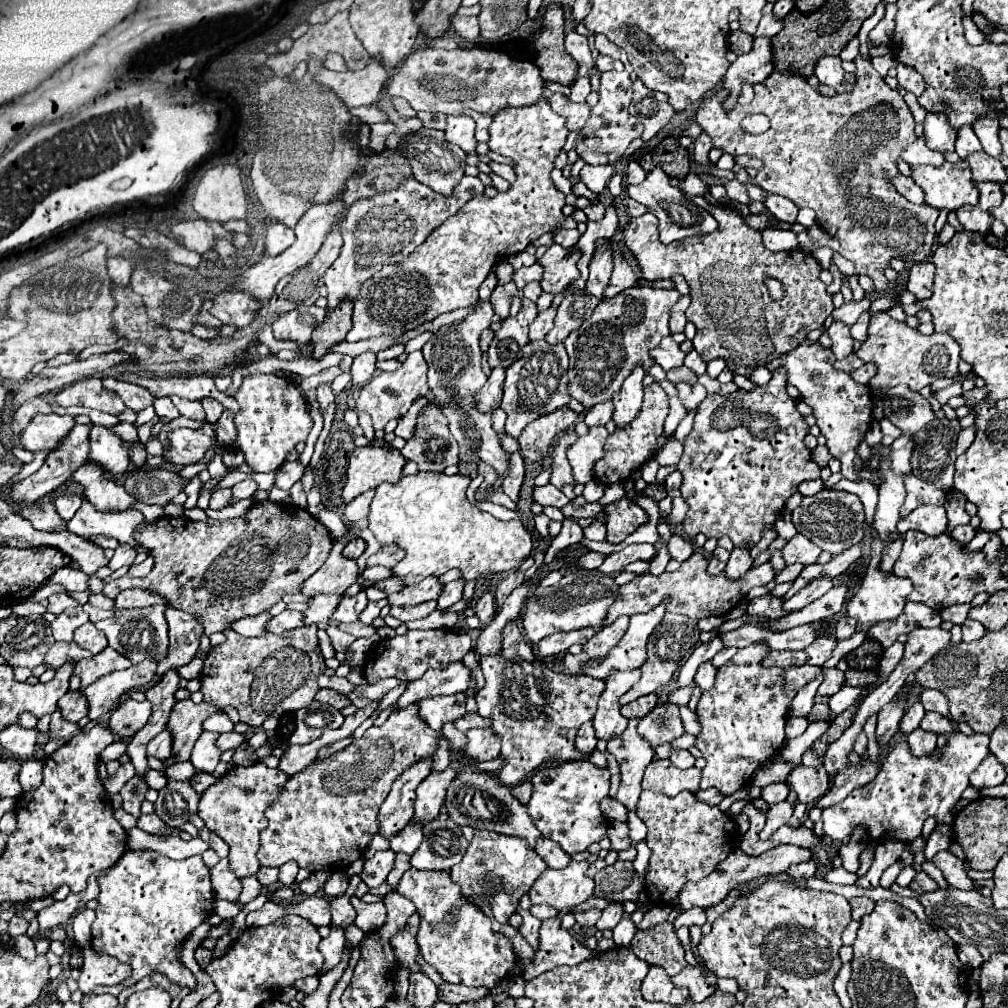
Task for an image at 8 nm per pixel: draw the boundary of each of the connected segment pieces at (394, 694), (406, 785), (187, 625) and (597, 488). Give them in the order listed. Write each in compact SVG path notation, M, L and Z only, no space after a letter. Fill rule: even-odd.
M401 684L399 688L393 688L389 694L385 694L385 696L383 696L383 700L379 702L379 708L377 708L377 710L371 714L371 718L377 718L377 716L379 716L379 712L387 710L389 706L393 706L393 704L397 702L397 698L399 698L403 692L405 692L405 684Z
M421 760L419 764L411 766L399 780L395 780L389 796L379 808L379 834L385 840L391 840L399 830L409 824L411 818L411 804L415 800L417 784L431 774L431 760Z
M167 606L165 618L169 624L169 656L165 660L165 666L157 670L157 676L161 676L169 668L179 668L187 662L193 660L197 648L199 648L199 638L203 634L203 626L187 612L181 612L173 606Z
M591 480L585 484L583 496L587 502L597 502L601 498L601 490L605 490L605 484L601 484L599 480Z

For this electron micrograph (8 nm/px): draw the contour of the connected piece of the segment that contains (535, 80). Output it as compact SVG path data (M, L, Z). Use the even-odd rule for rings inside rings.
M473 48L473 50L415 50L389 80L387 92L405 98L415 110L443 112L451 116L463 114L465 108L495 116L505 108L533 106L547 96L547 82L541 78L539 68L527 60L515 60L505 52Z

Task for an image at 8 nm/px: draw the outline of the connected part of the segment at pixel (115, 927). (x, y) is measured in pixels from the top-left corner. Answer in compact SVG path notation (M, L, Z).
M127 850L115 866L107 870L105 876L99 876L99 906L95 910L97 918L93 922L93 936L91 936L91 946L97 954L107 954L117 958L119 962L131 966L131 976L125 978L117 986L97 986L95 994L119 994L123 988L139 982L145 976L153 974L163 974L171 982L179 984L181 988L189 988L191 992L197 986L197 980L189 968L185 968L177 956L179 944L201 924L209 918L213 912L213 902L215 902L215 892L211 888L209 880L209 868L203 864L201 856L189 856L185 860L173 860L167 856L161 856L153 850L141 850L133 852Z

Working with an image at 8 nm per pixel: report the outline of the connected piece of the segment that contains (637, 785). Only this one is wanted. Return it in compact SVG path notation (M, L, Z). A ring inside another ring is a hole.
M631 718L627 730L617 738L607 742L607 750L617 758L621 766L621 784L615 800L621 802L627 810L635 812L641 796L641 780L647 764L653 760L655 750L637 734L637 718Z

